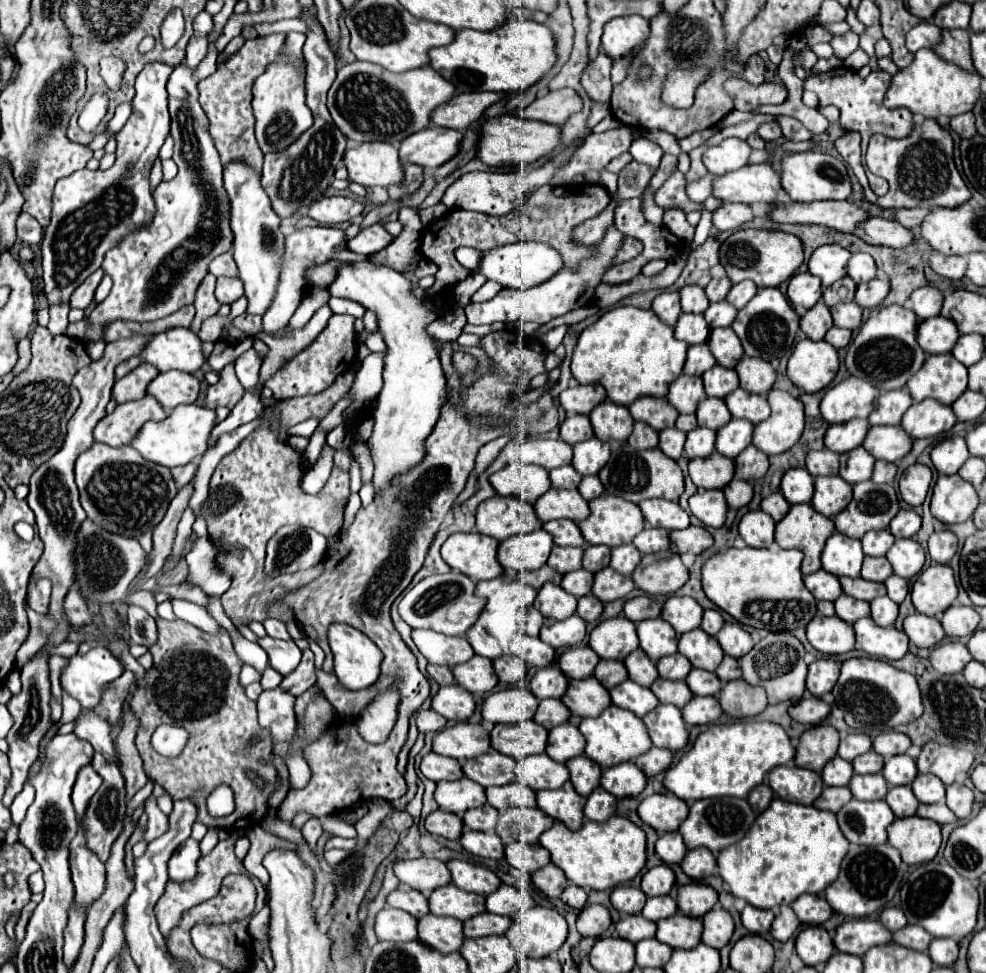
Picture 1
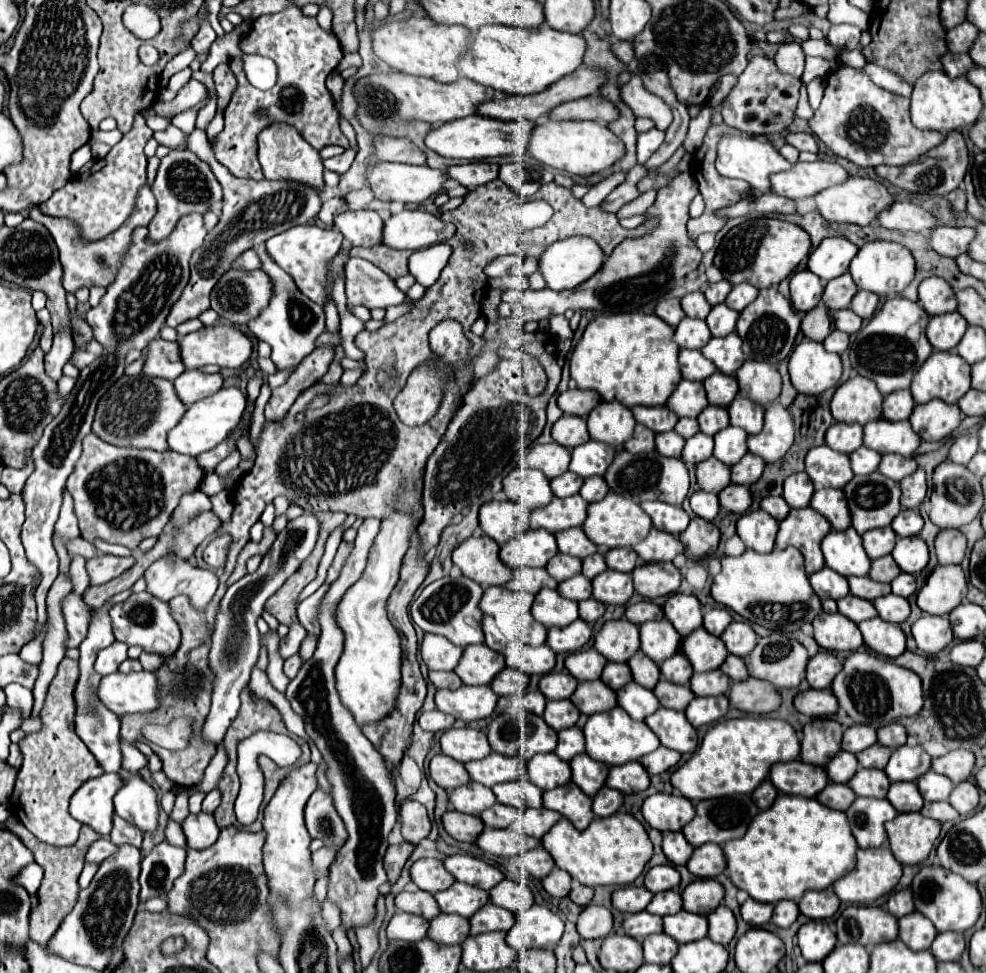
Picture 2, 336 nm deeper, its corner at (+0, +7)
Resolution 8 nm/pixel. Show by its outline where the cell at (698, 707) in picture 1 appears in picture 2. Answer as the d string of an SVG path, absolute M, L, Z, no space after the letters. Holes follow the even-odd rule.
M706 696L706 698L694 698L686 708L688 722L698 728L702 724L712 724L728 712L728 698L726 696Z

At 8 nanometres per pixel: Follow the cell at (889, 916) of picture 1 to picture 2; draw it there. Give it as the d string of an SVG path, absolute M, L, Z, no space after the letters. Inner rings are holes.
M902 890L902 892L894 892L894 894L888 898L886 906L888 906L888 912L890 912L892 916L896 916L896 918L902 918L902 916L906 916L906 914L914 912L912 894L910 894L908 890Z

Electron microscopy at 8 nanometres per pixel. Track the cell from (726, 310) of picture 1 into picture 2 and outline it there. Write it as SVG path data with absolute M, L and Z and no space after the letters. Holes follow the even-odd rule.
M716 304L716 306L712 306L710 314L706 316L706 324L708 324L712 336L726 336L726 334L734 332L736 318L738 318L736 310L728 308L726 304Z

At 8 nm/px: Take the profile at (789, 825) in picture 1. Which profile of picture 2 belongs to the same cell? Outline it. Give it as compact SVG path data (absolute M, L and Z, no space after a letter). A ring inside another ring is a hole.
M778 794L776 802L760 812L744 838L722 846L730 880L758 902L798 902L806 890L824 890L856 864L856 840L844 812L828 810L816 798L792 798Z

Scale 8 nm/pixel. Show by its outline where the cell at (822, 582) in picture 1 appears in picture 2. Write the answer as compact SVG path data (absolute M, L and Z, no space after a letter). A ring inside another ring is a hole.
M826 566L810 576L810 584L812 584L814 592L816 592L822 600L824 600L824 598L838 600L838 598L844 598L846 594L850 594L846 578L840 576L840 574L836 574L834 570L830 570L830 568L826 568Z

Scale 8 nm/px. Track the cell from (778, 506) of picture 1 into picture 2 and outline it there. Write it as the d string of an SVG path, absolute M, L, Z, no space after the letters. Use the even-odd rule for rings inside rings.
M766 496L760 506L762 506L762 510L766 510L776 520L784 520L790 512L790 508L782 496Z

